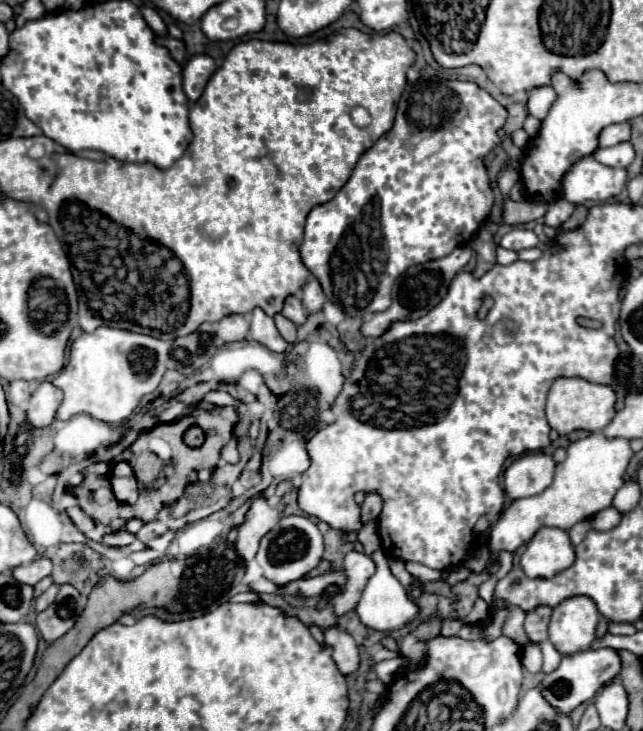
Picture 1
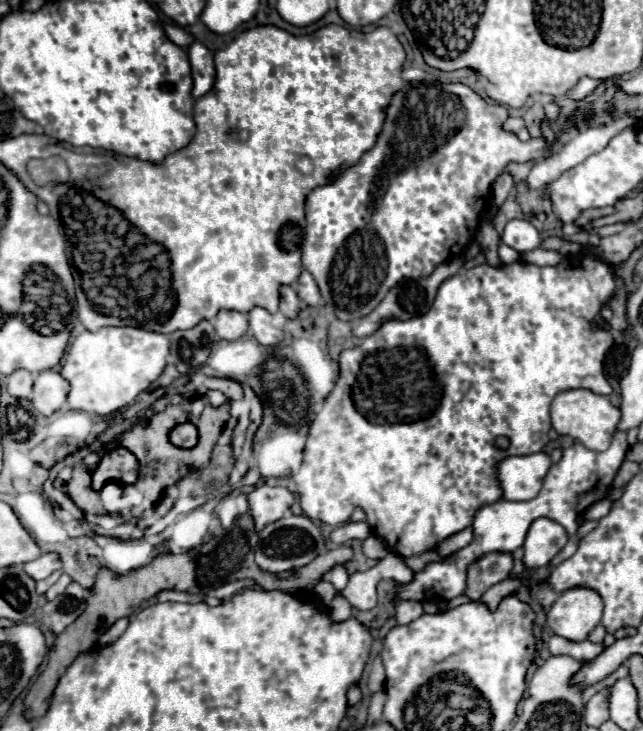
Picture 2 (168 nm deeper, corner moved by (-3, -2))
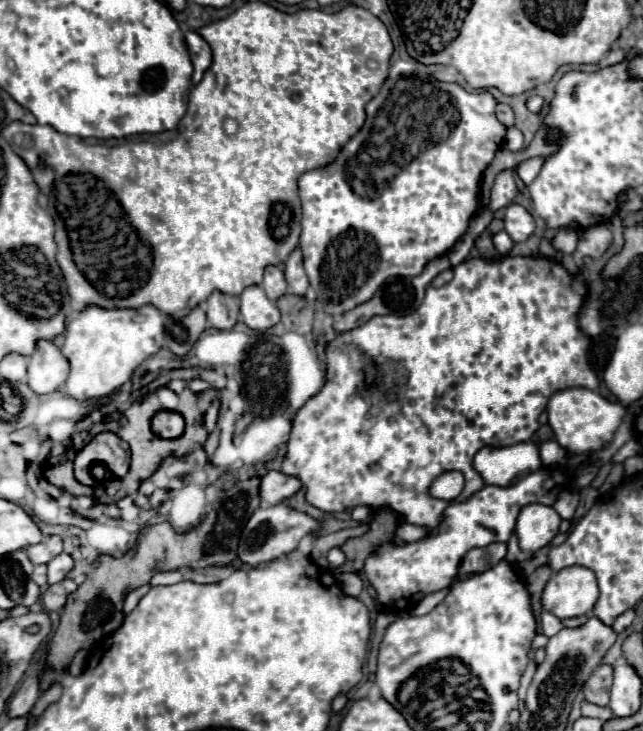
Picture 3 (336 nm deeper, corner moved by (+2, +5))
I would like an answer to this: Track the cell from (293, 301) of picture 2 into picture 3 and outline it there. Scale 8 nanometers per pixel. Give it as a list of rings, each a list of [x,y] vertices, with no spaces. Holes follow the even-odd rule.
[[[269,265],[265,269],[265,275],[263,275],[263,281],[261,281],[261,287],[263,291],[267,293],[267,297],[271,301],[279,299],[281,295],[287,293],[287,281],[283,277],[283,269],[279,265]]]

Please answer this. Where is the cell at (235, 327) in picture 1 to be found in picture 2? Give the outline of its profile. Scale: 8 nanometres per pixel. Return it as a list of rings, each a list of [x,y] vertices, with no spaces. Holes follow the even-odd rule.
[[[220,310],[214,320],[214,328],[216,328],[216,334],[224,340],[238,340],[248,330],[248,318],[242,312]]]

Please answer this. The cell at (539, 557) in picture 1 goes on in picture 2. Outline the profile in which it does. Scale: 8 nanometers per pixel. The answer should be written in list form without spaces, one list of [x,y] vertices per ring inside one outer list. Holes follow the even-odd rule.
[[[548,518],[534,520],[524,542],[524,566],[528,570],[546,568],[566,542],[568,534],[560,524]]]

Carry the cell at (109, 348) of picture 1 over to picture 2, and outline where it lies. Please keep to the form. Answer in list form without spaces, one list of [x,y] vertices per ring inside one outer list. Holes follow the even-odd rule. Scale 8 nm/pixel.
[[[100,328],[98,332],[82,332],[74,338],[66,364],[60,374],[70,382],[68,402],[70,410],[92,412],[108,416],[134,402],[134,398],[150,388],[164,372],[170,352],[170,340],[164,334],[142,328]]]

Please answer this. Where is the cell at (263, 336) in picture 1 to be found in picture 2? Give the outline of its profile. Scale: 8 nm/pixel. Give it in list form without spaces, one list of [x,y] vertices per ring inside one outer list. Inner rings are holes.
[[[252,308],[250,310],[248,326],[250,326],[250,334],[262,346],[278,346],[284,340],[284,332],[280,328],[272,326],[272,314],[264,308]]]

